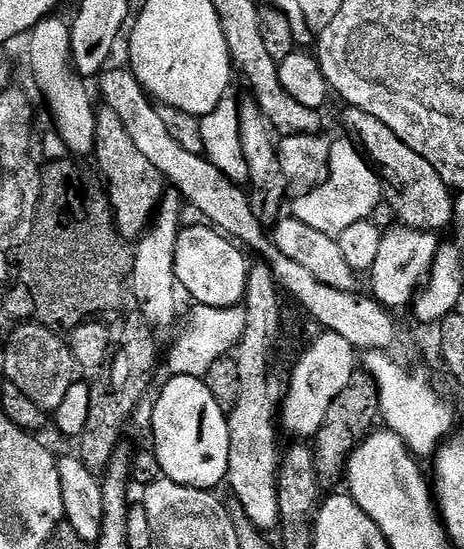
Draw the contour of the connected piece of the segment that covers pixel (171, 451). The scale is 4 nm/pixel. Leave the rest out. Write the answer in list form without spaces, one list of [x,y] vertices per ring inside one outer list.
[[[171,376],[166,379],[163,391],[155,398],[153,420],[149,431],[155,437],[153,449],[157,460],[161,460],[163,477],[171,478],[182,486],[192,486],[198,490],[214,491],[215,486],[223,486],[229,472],[229,424],[228,415],[213,400],[213,392],[209,392],[206,381],[193,376]]]

